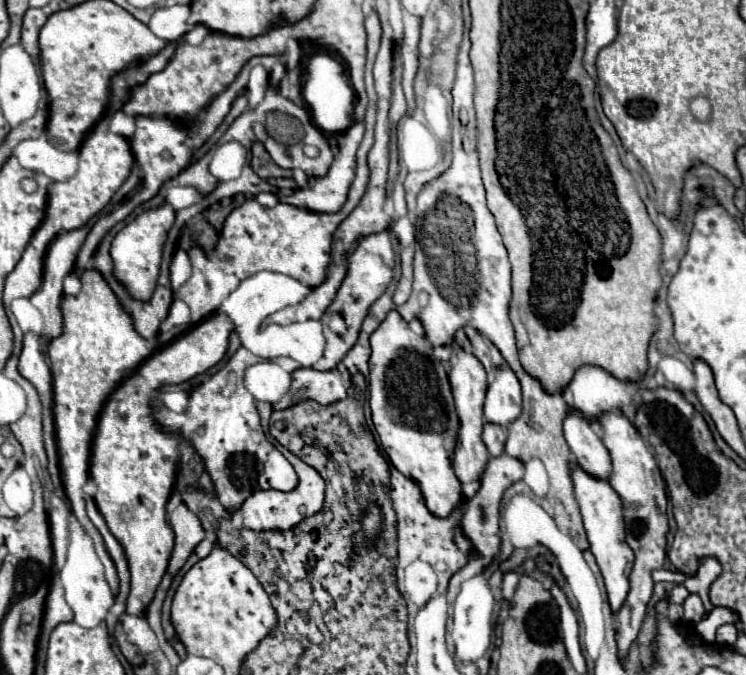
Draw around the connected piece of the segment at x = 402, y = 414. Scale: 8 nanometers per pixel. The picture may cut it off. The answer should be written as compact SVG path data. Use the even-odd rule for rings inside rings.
M395 310L371 334L371 350L369 406L379 442L391 464L419 484L427 508L435 516L447 518L461 502L461 482L453 472L459 416L447 372L441 360L435 358L429 340L415 334Z

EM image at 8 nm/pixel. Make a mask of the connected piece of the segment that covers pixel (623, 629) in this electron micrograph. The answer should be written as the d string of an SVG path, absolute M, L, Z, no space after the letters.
M603 412L603 416L597 418L601 430L603 430L603 444L607 446L613 470L607 478L613 490L619 494L623 502L623 518L625 518L625 540L635 552L635 566L631 572L631 590L627 594L627 600L623 602L623 608L617 616L617 644L619 644L619 656L623 658L631 646L631 642L637 638L639 626L643 622L647 602L653 594L653 578L651 572L663 568L667 558L667 492L665 482L661 478L659 466L655 462L655 456L651 454L651 448L645 444L645 440L639 436L637 428L627 420L621 412Z

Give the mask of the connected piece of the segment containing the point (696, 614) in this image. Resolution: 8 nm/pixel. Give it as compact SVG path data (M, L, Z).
M689 594L689 598L683 602L683 608L685 608L685 620L691 624L697 624L705 614L699 594Z

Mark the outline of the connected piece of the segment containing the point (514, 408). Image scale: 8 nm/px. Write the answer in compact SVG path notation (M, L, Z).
M503 362L497 372L495 380L489 382L485 394L485 420L507 426L521 414L521 384Z

